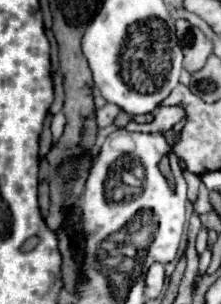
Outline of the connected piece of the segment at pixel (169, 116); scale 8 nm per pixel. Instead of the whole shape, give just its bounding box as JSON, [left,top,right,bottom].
[126,107,186,133]

